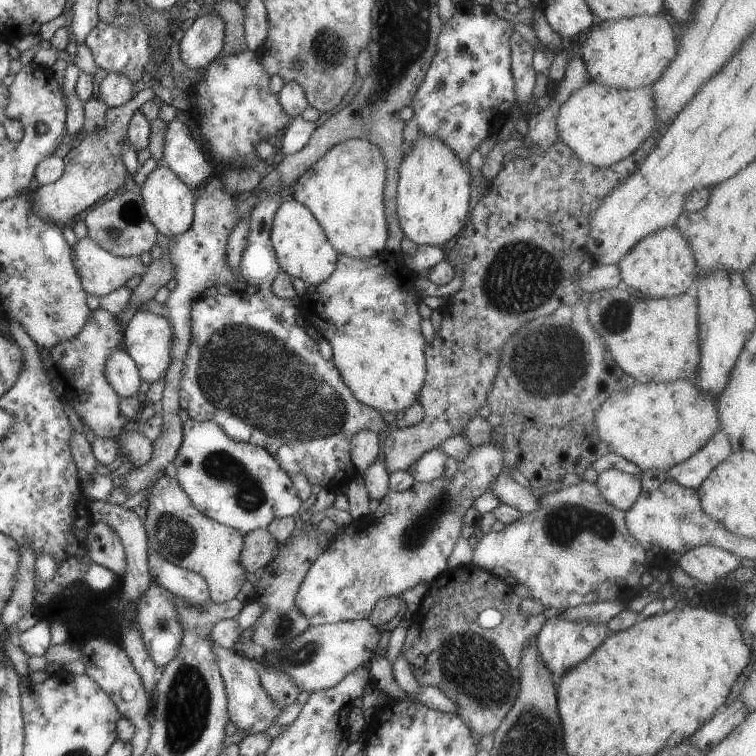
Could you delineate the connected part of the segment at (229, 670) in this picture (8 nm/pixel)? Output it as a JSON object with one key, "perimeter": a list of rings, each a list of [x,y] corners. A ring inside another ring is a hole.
{"perimeter":[[[213,642],[212,651],[224,682],[226,711],[229,722],[233,723],[239,730],[247,732],[247,734],[263,732],[265,728],[273,724],[274,718],[283,709],[275,706],[271,697],[267,696],[264,688],[261,686],[254,660],[239,655],[233,649],[218,647]]]}

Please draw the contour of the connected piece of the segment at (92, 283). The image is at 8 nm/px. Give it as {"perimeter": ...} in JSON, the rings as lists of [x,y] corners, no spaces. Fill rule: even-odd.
{"perimeter":[[[87,236],[79,239],[71,248],[71,264],[79,275],[83,290],[97,298],[122,287],[132,276],[142,275],[146,268],[139,257],[109,254]]]}

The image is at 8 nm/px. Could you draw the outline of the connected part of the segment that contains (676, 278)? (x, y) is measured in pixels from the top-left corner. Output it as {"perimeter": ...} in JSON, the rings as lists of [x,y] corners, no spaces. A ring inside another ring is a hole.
{"perimeter":[[[673,224],[650,232],[629,248],[617,263],[620,277],[629,288],[652,299],[669,298],[693,290],[698,268],[688,240]]]}

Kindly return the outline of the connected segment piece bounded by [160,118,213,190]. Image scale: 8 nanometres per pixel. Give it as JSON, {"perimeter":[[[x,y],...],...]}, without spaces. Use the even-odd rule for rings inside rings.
{"perimeter":[[[174,118],[166,126],[160,165],[172,170],[195,190],[212,176],[213,168],[182,121]]]}

